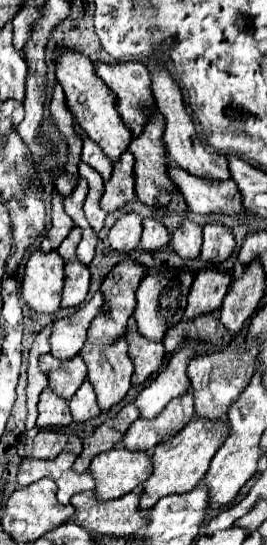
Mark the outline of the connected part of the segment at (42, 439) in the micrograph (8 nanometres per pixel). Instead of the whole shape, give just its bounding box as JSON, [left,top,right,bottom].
[17,430,83,458]

